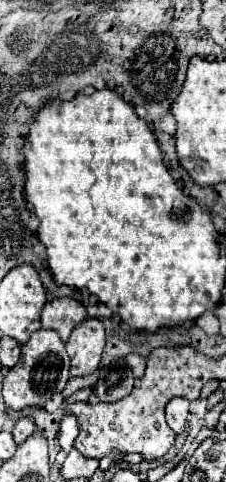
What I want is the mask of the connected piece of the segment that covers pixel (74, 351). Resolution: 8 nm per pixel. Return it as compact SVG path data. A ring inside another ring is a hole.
M87 319L71 333L67 341L67 353L71 357L71 375L91 375L101 361L105 347L105 329L99 319Z

